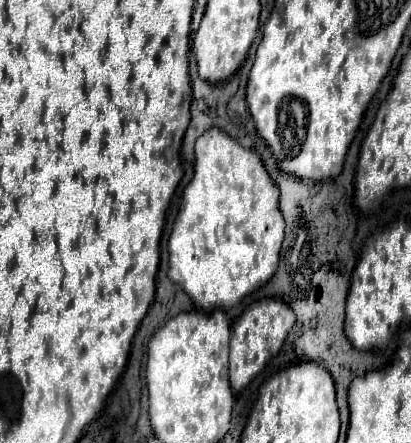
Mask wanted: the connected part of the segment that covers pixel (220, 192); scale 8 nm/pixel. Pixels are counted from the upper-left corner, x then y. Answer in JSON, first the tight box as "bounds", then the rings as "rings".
{"bounds":[167,128,285,310],"rings":[[[219,128],[205,130],[197,138],[197,142],[195,142],[195,174],[193,174],[191,182],[187,184],[187,188],[183,192],[183,198],[181,198],[181,204],[179,204],[179,212],[177,212],[177,218],[175,218],[171,236],[169,236],[169,272],[167,272],[167,276],[175,284],[179,284],[191,296],[191,300],[199,308],[203,308],[203,310],[235,306],[243,296],[247,296],[247,294],[255,292],[257,288],[261,288],[275,274],[277,262],[279,262],[279,250],[281,250],[281,242],[283,242],[283,230],[285,230],[285,222],[283,222],[283,216],[279,212],[279,188],[275,188],[275,184],[271,182],[271,178],[269,178],[269,174],[267,174],[259,154],[255,154],[253,148],[241,146],[237,140],[233,140],[229,134],[225,134]]]}

